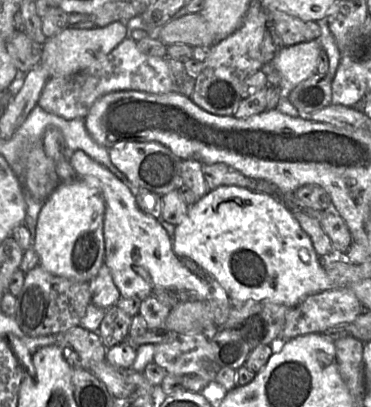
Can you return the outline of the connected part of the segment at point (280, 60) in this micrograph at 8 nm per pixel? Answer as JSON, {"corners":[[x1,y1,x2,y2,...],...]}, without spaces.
{"corners":[[319,39,280,47,271,62,279,85,291,90,311,75,318,73,320,49]]}

